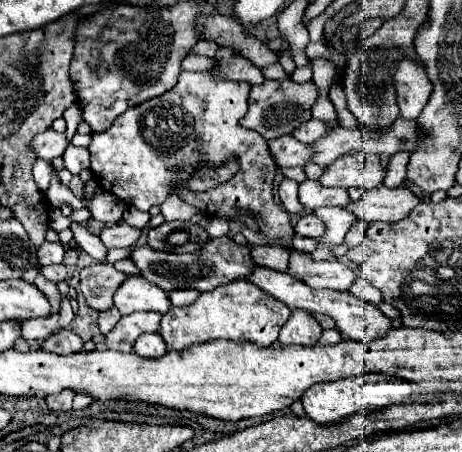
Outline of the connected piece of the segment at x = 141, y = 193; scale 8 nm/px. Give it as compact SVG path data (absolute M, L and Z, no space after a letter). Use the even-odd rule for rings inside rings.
M182 70L178 84L170 92L126 110L106 132L92 134L88 146L92 154L90 168L102 190L146 212L154 204L160 206L170 194L176 194L208 216L250 212L262 236L292 242L294 228L290 224L290 214L274 202L272 182L278 168L272 166L266 140L238 124L248 108L248 88L248 82L226 82L214 78L210 72ZM230 156L236 156L240 164L238 174L232 176L230 182L206 192L192 192L178 184L202 166L218 168L226 164Z

